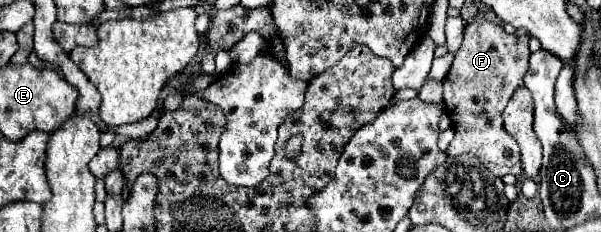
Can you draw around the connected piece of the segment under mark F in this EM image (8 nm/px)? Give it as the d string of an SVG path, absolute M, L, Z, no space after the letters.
M477 19L466 25L464 41L444 77L444 105L454 129L454 139L446 155L458 157L462 153L474 153L482 165L498 177L522 173L520 147L504 129L502 111L514 91L524 83L528 57L530 49L526 35L508 35L502 26L487 20Z

